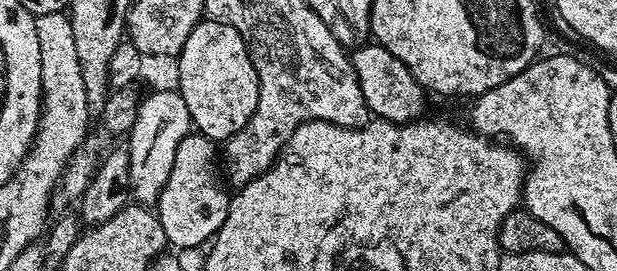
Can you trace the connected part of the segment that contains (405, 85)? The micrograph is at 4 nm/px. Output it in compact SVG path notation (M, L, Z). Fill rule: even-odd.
M367 43L356 48L350 54L350 59L353 71L361 83L361 95L368 110L378 120L406 125L408 121L418 121L424 116L423 108L429 100L428 94L423 86L417 83L409 67L405 67L405 63L397 59L397 55L390 53L384 45Z

